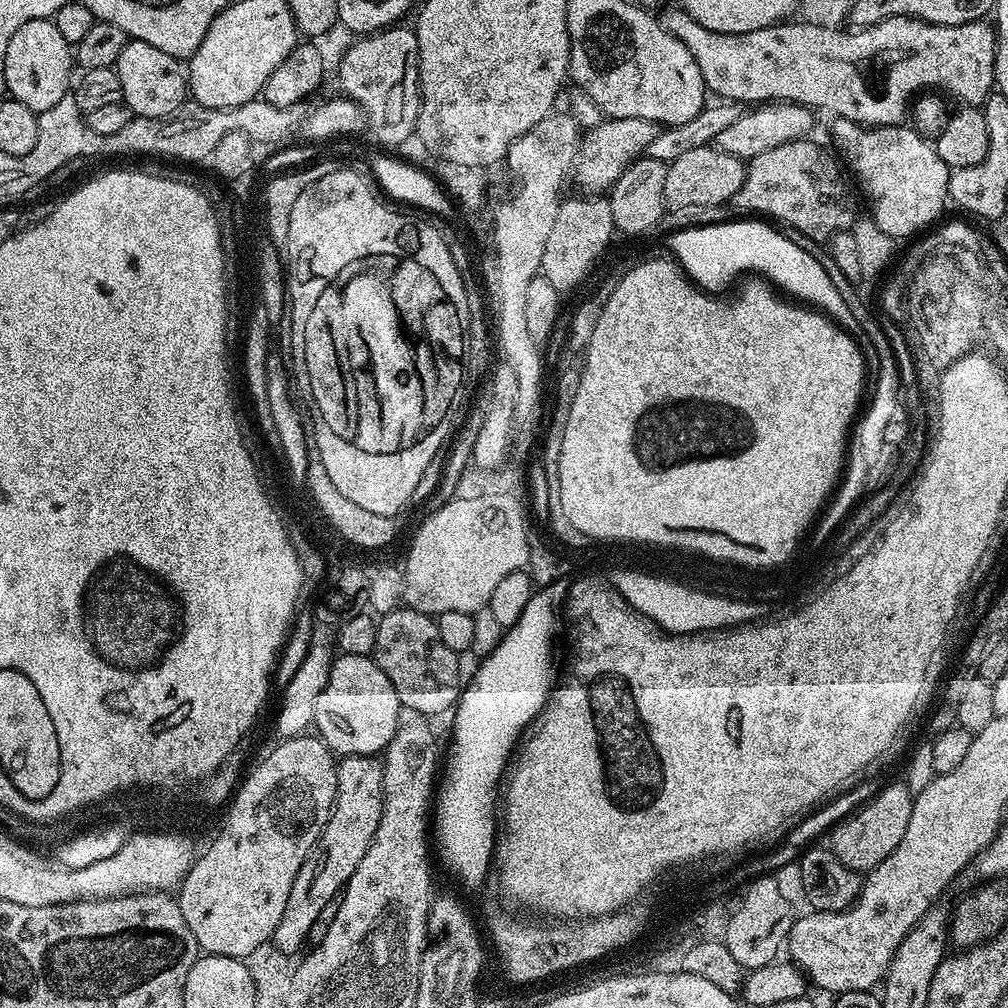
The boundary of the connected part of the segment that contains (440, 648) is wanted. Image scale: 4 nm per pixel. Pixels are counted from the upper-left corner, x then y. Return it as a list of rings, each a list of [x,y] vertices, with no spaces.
[[[399,606],[384,615],[381,615],[376,622],[376,637],[374,638],[374,650],[372,656],[378,667],[382,670],[382,674],[386,674],[386,678],[390,678],[390,686],[394,686],[394,694],[398,694],[401,705],[405,709],[408,708],[420,718],[432,718],[428,716],[440,716],[443,712],[451,713],[455,709],[462,691],[462,680],[460,684],[460,660],[461,657],[454,650],[450,650],[450,646],[446,646],[446,642],[442,642],[442,637],[438,635],[438,626],[433,617],[426,615],[424,612],[419,612],[407,606]]]

